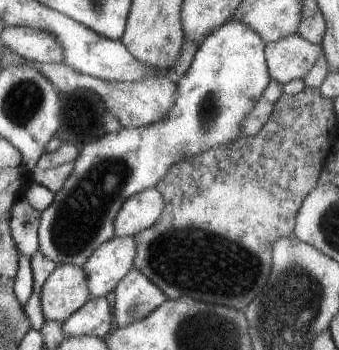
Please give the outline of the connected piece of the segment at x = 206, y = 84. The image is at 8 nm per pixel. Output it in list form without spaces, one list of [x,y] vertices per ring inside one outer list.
[[[233,20],[223,23],[204,37],[184,75],[175,78],[173,103],[159,121],[140,128],[121,126],[117,131],[103,133],[101,139],[83,145],[61,189],[54,193],[51,205],[40,213],[37,228],[38,250],[56,265],[82,266],[94,249],[114,235],[114,217],[129,196],[141,190],[155,188],[156,183],[178,161],[199,156],[208,149],[236,140],[241,135],[240,124],[253,109],[270,80],[264,44],[261,37],[246,25]]]

